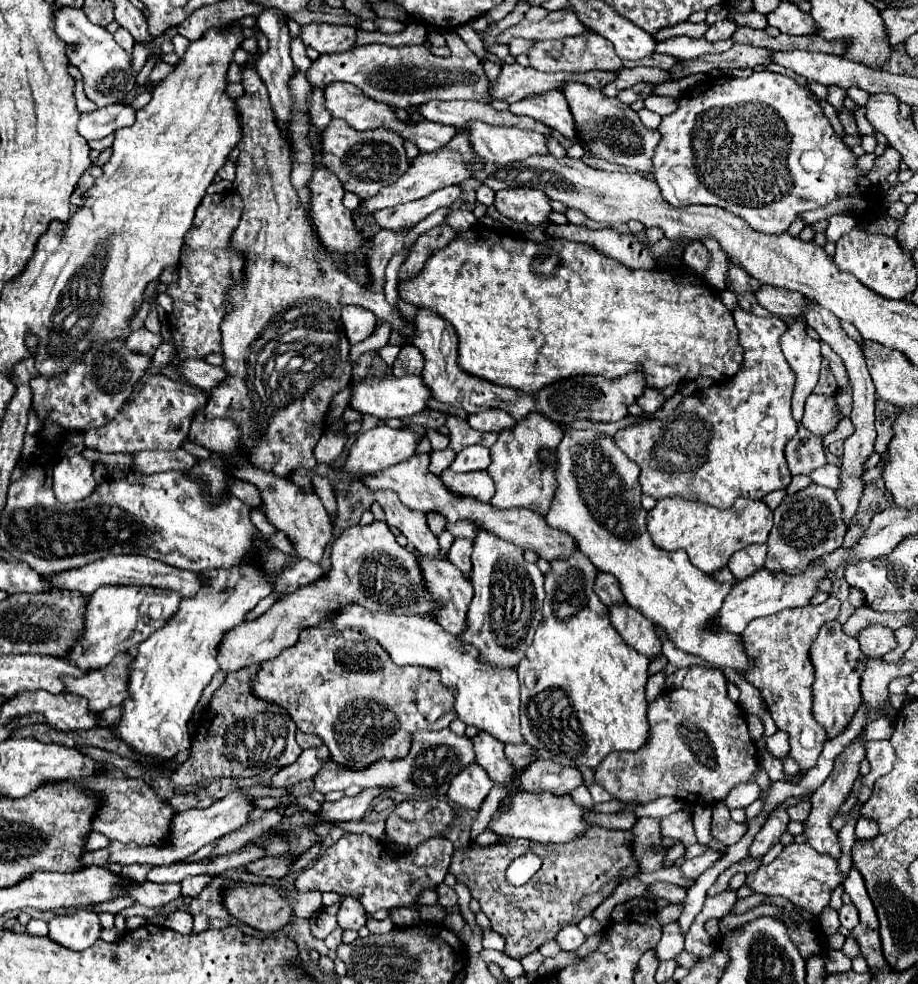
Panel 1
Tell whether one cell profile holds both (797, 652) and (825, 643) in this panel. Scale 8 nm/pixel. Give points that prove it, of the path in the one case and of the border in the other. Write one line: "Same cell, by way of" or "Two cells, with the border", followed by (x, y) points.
Two cells, with the border (825, 727), (821, 726), (813, 716), (811, 686), (814, 682), (814, 668), (809, 658), (809, 650), (819, 633), (820, 627), (828, 621), (837, 620)

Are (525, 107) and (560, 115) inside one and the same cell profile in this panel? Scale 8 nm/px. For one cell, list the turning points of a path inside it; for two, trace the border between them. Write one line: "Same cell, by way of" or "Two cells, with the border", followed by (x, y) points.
Same cell, by way of (544, 113)

